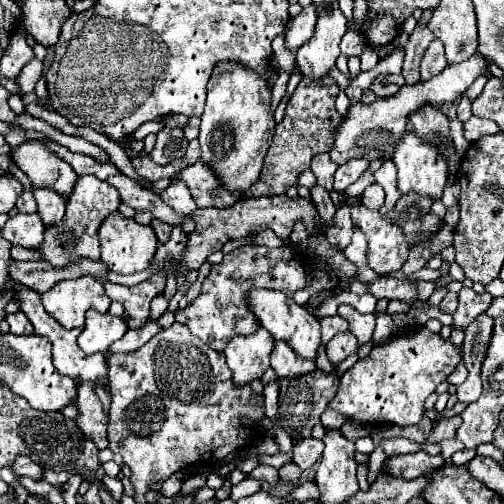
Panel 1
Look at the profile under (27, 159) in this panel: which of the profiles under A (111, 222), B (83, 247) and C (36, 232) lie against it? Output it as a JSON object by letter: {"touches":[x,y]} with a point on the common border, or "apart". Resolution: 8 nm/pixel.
{"A":"apart","B":{"touches":[72,188]},"C":"apart"}

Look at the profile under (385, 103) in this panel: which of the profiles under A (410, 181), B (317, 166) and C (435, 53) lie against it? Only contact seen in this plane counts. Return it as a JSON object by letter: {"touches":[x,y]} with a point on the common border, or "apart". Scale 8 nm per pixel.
{"A":{"touches":[397,143]},"B":{"touches":[331,159]},"C":{"touches":[434,75]}}

